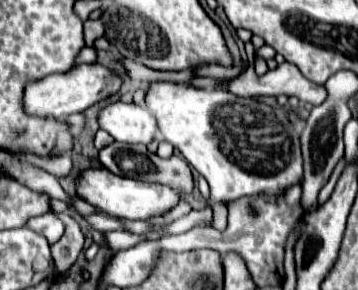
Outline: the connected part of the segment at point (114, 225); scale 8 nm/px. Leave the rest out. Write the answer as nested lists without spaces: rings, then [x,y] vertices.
[[[98,212],[98,214],[94,214],[94,216],[88,216],[86,220],[90,222],[90,226],[92,226],[94,230],[100,230],[100,232],[124,230],[124,228],[122,228],[122,224],[120,224],[116,218],[112,218],[112,216],[106,216],[104,212]]]

